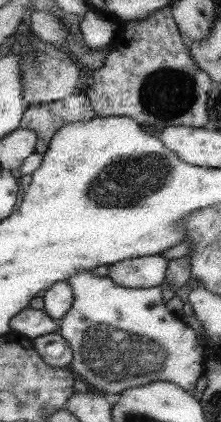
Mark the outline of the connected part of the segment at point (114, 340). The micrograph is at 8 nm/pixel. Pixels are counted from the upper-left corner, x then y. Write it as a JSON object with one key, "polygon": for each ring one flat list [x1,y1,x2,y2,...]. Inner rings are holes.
{"polygon":[[79,270,66,281,72,290,74,301,71,310,58,320,57,332,68,343,73,357,68,366,76,371,81,380,92,390,104,394,119,394,124,389,141,387,155,380,180,384,180,388,194,388,198,376,204,371,204,348,196,344,196,332,186,323,176,320,166,312,160,298,160,286,151,288,124,288,107,276,92,275,90,270]]}

